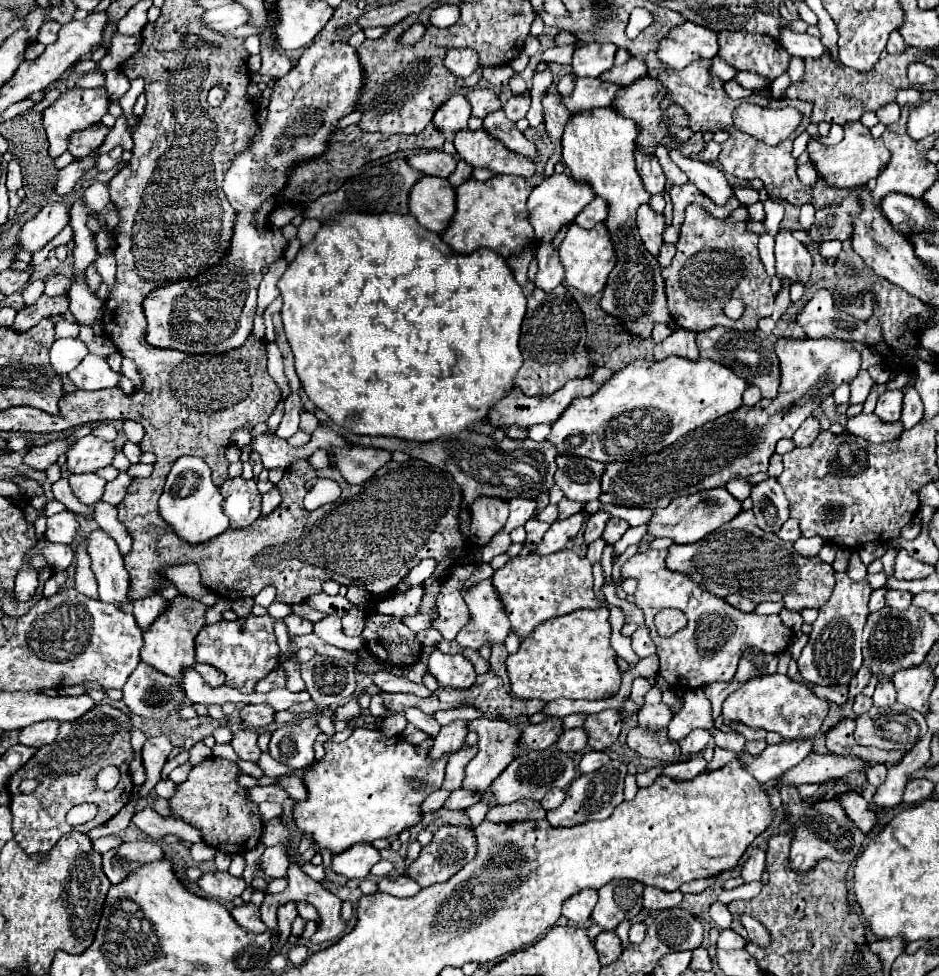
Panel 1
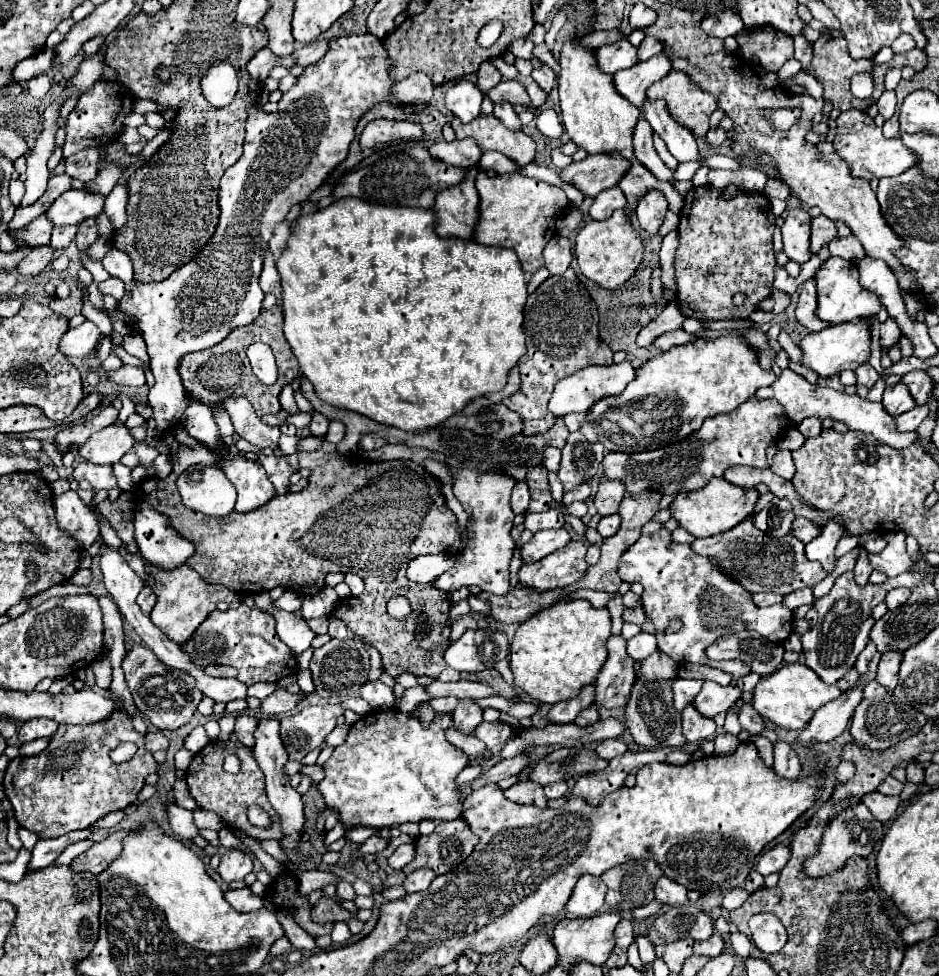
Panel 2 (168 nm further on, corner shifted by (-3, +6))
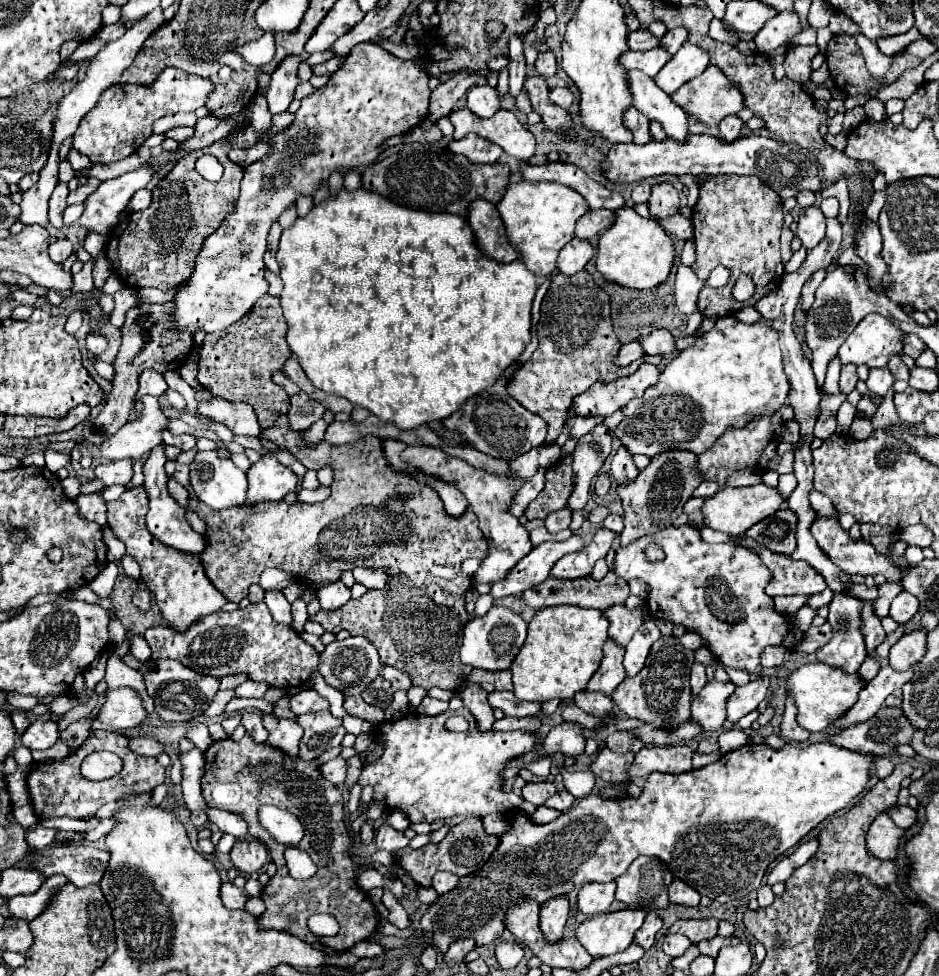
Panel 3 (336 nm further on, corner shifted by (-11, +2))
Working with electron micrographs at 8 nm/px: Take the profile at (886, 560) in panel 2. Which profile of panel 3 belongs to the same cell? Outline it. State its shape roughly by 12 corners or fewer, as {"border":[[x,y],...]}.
{"border":[[833,517],[811,523],[819,549],[845,573],[901,581],[901,567]]}

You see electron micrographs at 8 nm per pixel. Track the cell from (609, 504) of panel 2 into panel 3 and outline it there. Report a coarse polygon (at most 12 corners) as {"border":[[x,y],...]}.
{"border":[[619,447],[611,461],[617,485],[631,481],[639,471],[631,453]]}

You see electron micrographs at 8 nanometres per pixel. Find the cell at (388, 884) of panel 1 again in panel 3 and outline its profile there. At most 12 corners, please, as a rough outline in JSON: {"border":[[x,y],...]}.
{"border":[[447,871],[435,873],[431,887],[447,893],[457,885],[459,877]]}

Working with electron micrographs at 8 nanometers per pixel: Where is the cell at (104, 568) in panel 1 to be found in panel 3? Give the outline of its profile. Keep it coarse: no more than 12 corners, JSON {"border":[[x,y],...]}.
{"border":[[245,681],[235,689],[235,697],[261,699],[267,683]]}

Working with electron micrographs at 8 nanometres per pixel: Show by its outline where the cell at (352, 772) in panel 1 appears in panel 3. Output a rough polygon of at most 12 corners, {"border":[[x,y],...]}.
{"border":[[455,711],[375,727],[359,785],[411,823],[513,811],[503,763],[533,733]]}

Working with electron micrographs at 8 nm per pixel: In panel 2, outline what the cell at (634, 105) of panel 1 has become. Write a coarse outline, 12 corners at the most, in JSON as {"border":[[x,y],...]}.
{"border":[[683,71],[651,85],[675,121],[705,137],[717,99]]}

